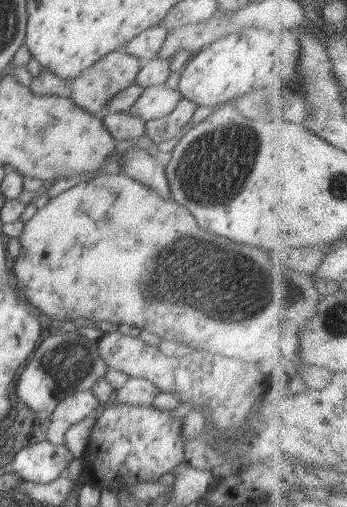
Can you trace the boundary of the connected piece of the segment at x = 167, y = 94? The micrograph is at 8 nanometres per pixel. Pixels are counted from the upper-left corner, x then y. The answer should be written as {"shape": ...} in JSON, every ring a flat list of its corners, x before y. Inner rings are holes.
{"shape":[[165,85,148,87,142,91,129,113,146,122,163,119,176,108,180,100,182,100,181,94]]}

